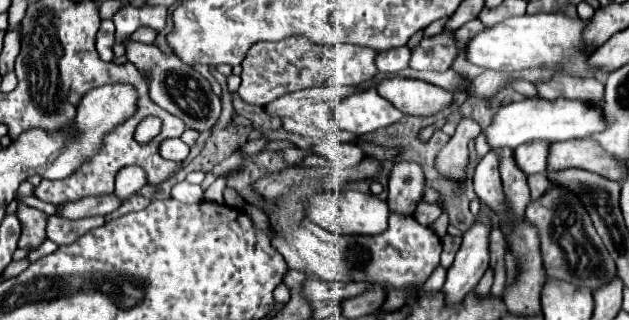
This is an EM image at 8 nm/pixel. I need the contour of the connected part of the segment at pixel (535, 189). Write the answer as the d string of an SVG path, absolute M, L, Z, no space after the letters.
M545 173L529 175L527 183L529 183L529 189L531 189L531 199L537 199L539 195L543 195L549 189L549 179L547 179Z

